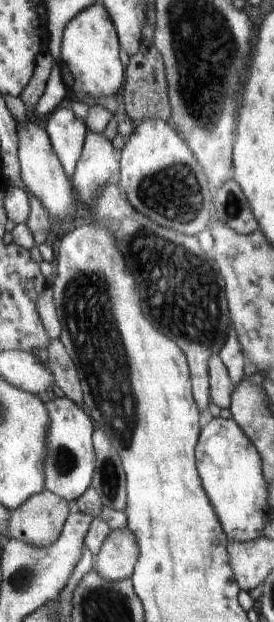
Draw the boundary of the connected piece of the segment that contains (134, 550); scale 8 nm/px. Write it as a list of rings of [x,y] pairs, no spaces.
[[[128,527],[113,530],[100,553],[94,556],[95,573],[105,581],[121,581],[131,578],[136,562],[140,558],[140,547]]]

